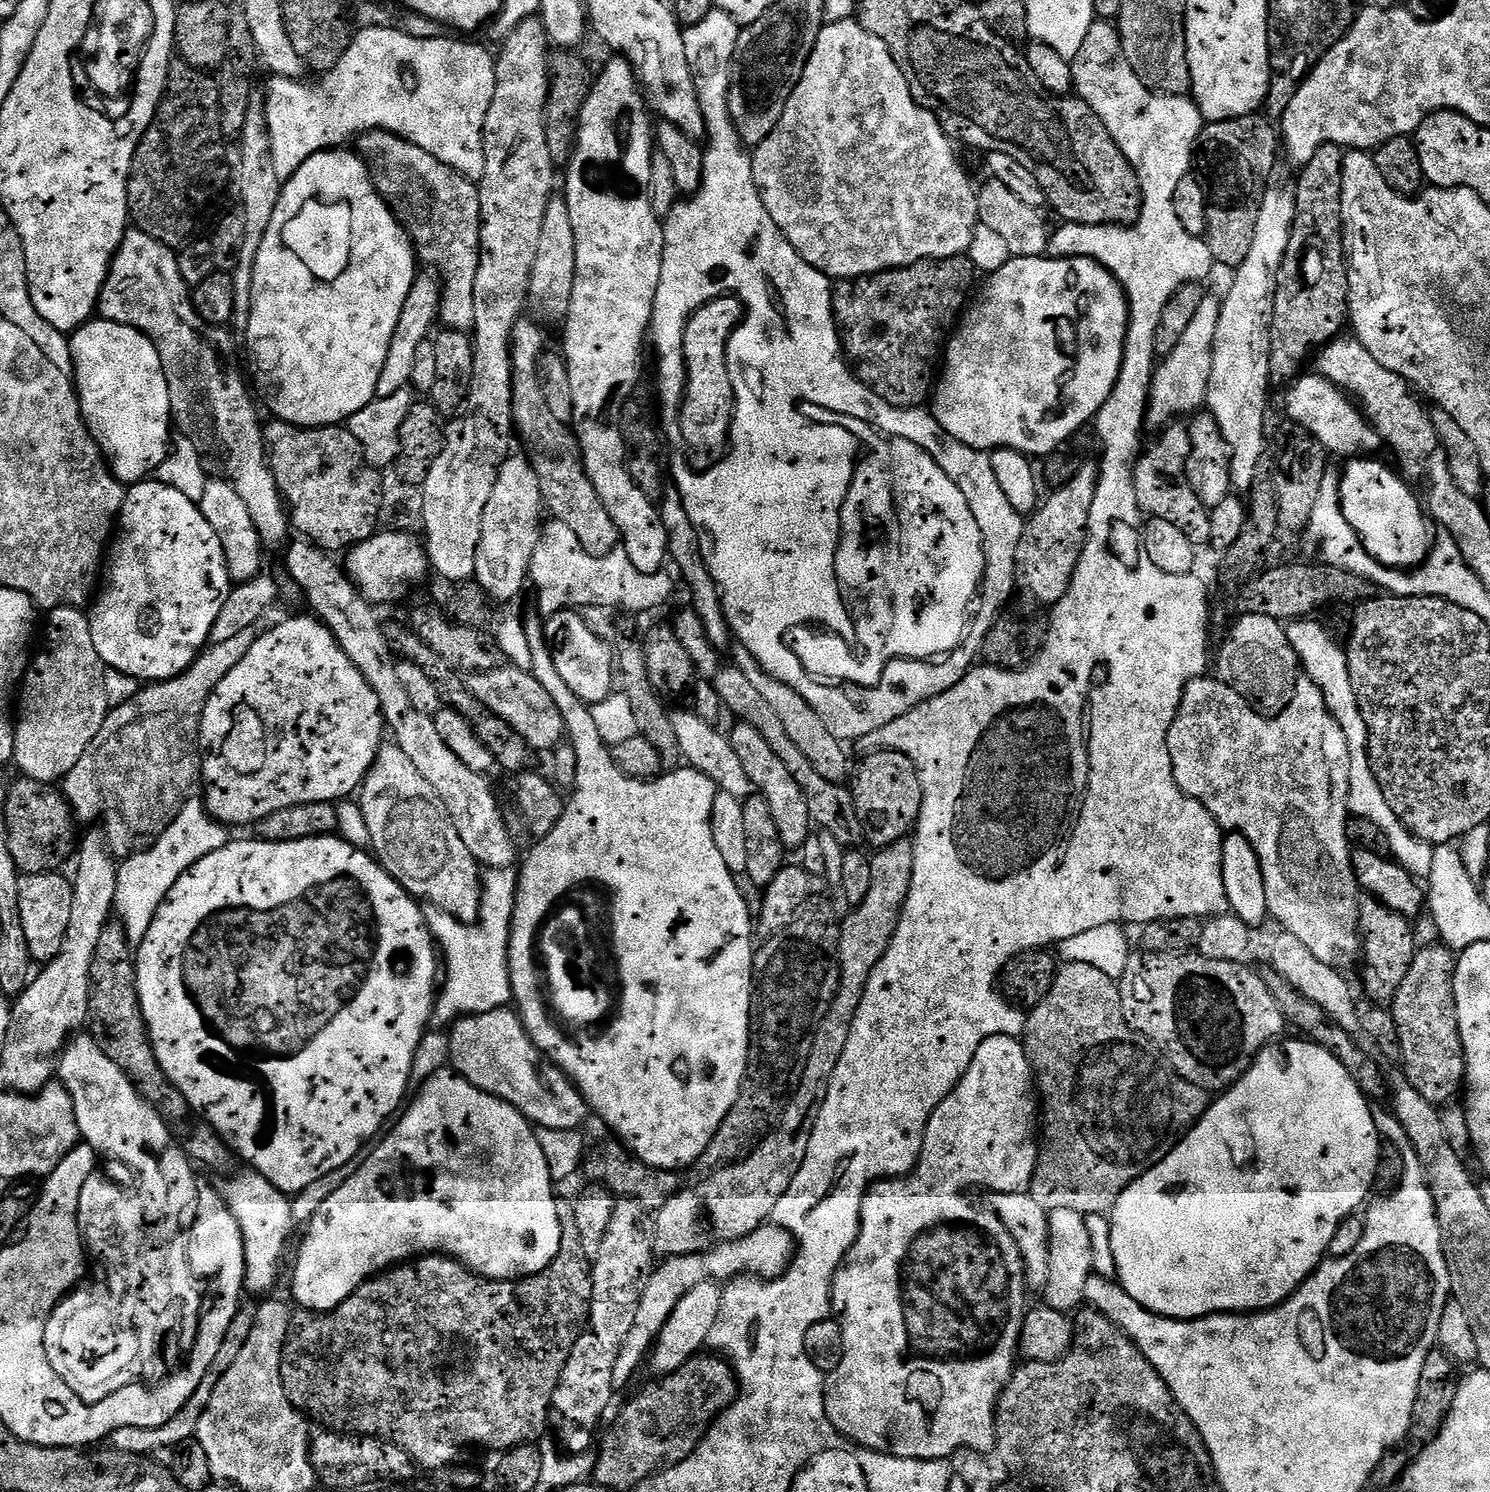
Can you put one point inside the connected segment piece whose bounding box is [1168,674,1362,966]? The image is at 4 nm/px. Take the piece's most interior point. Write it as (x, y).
(1282, 782)

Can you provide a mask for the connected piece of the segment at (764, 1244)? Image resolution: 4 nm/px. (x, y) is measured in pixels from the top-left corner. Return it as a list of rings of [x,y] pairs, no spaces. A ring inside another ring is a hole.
[[[771,1222],[763,1228],[754,1230],[741,1240],[731,1240],[709,1248],[707,1252],[692,1252],[689,1256],[667,1257],[653,1271],[650,1282],[646,1282],[646,1290],[640,1299],[638,1314],[634,1314],[634,1326],[630,1326],[630,1334],[622,1342],[622,1350],[618,1350],[618,1362],[614,1362],[614,1389],[622,1390],[636,1376],[640,1363],[649,1359],[656,1343],[656,1337],[666,1326],[674,1306],[682,1302],[682,1298],[694,1286],[702,1286],[709,1282],[731,1282],[738,1276],[755,1276],[762,1280],[775,1280],[786,1271],[792,1263],[796,1251],[793,1236]]]

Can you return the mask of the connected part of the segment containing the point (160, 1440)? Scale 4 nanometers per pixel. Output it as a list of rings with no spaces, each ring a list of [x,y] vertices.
[[[241,1307],[239,1314],[234,1318],[234,1322],[230,1322],[230,1330],[226,1333],[226,1342],[222,1342],[222,1350],[218,1350],[218,1358],[214,1358],[212,1371],[206,1374],[206,1378],[198,1386],[198,1390],[194,1392],[193,1397],[186,1402],[186,1406],[182,1406],[182,1410],[178,1410],[178,1414],[174,1414],[174,1418],[170,1418],[170,1422],[166,1422],[157,1428],[119,1428],[110,1437],[114,1447],[123,1452],[153,1454],[160,1447],[175,1448],[182,1441],[193,1439],[196,1423],[198,1418],[202,1418],[206,1406],[209,1405],[214,1387],[217,1386],[217,1379],[222,1374],[226,1374],[226,1370],[230,1370],[230,1366],[234,1366],[234,1358],[238,1358],[238,1353],[242,1351],[242,1346],[246,1346],[246,1338],[250,1338],[250,1330],[254,1326],[255,1317],[255,1311],[251,1307]]]

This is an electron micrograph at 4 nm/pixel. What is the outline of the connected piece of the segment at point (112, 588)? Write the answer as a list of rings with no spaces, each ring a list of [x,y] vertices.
[[[152,478],[131,485],[124,493],[118,527],[102,568],[96,605],[94,600],[92,612],[87,613],[90,634],[94,634],[94,646],[102,662],[141,682],[181,676],[211,641],[214,622],[218,622],[222,602],[226,602],[233,584],[228,577],[222,542],[210,530],[210,522],[200,513],[197,501]]]

